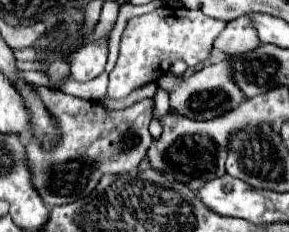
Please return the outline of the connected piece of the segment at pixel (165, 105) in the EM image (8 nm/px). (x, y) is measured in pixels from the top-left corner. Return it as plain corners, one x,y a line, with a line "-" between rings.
158,88
154,95
155,106
153,110
154,118
158,119
169,113
169,95
166,91

